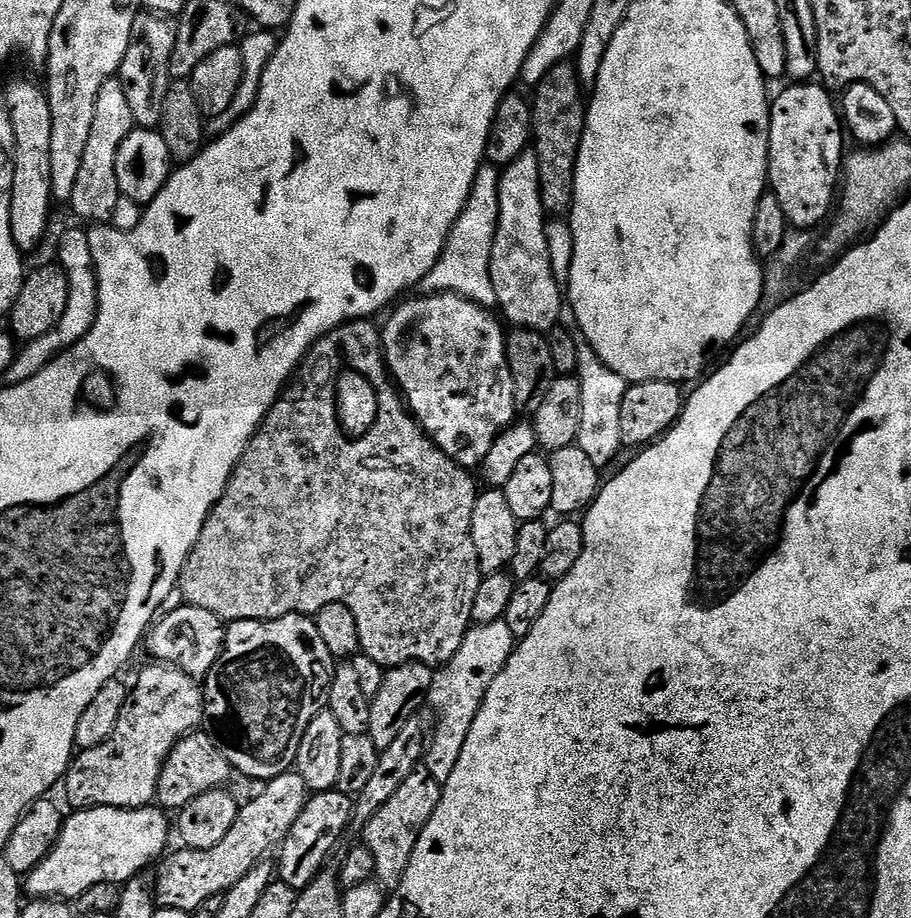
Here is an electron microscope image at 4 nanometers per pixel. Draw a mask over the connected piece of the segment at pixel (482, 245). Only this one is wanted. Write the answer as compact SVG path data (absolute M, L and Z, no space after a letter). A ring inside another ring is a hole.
M483 163L474 178L470 198L448 235L446 246L430 274L420 281L421 293L456 292L489 310L496 308L494 282L490 278L490 258L494 246L494 234L498 226L498 186L501 169L497 165Z

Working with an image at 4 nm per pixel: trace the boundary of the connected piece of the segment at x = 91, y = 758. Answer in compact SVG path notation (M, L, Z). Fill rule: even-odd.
M152 662L131 685L126 706L114 734L102 746L85 748L73 759L62 789L73 809L147 808L155 801L158 778L170 750L182 737L201 727L204 720L204 689L197 677L187 676L173 664Z

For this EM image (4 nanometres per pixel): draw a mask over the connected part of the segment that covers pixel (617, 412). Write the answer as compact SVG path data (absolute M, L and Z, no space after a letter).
M576 336L578 346L578 366L575 375L582 386L582 426L578 430L576 443L590 457L590 462L601 470L622 452L622 398L628 389L628 381L614 374L602 358L590 346L585 336Z

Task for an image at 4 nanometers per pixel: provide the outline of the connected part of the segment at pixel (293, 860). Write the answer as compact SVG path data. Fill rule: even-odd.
M335 790L309 795L302 814L298 814L298 822L294 822L290 834L278 849L279 883L299 890L314 882L316 875L324 871L329 863L328 855L335 850L336 843L344 836L344 831L349 831L353 807L353 797Z

